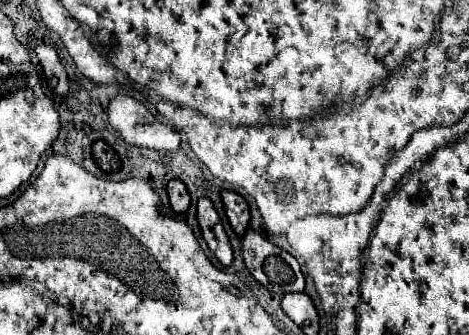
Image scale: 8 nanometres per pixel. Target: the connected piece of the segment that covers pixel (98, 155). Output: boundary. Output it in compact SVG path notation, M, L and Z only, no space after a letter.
M97 140L93 144L93 160L103 172L113 172L119 168L119 158L117 158L115 150L109 144L105 144L103 140Z

